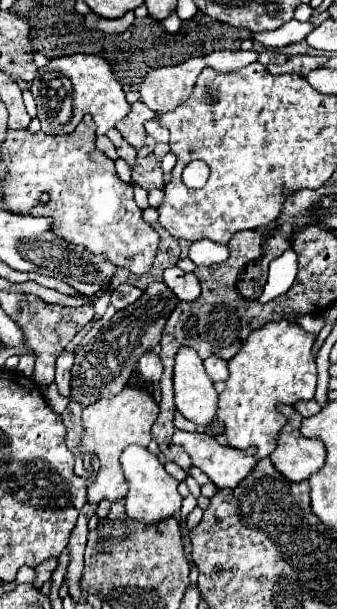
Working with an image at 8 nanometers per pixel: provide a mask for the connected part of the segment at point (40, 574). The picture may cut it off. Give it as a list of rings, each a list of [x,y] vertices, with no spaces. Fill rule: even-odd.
[[[53,559],[51,563],[45,563],[43,567],[37,567],[35,569],[35,583],[33,583],[35,589],[41,589],[41,585],[51,579],[51,575],[55,571],[55,565],[57,565],[57,559]]]

